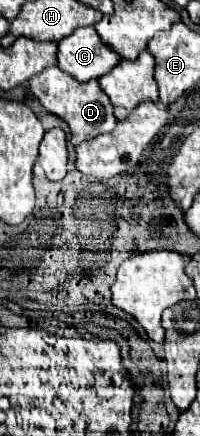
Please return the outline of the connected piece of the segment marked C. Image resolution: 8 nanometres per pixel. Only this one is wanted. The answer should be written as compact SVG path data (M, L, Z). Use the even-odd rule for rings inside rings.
M95 27L75 29L69 37L59 41L57 67L73 75L77 81L99 79L113 69L121 57L101 41Z

